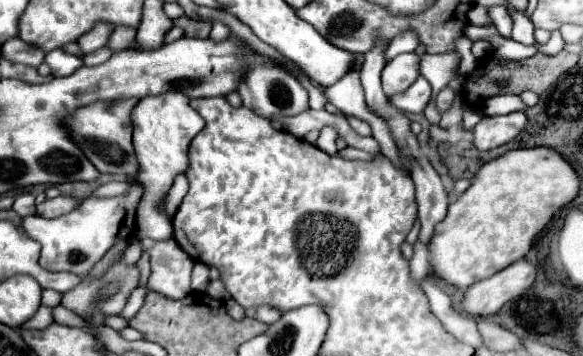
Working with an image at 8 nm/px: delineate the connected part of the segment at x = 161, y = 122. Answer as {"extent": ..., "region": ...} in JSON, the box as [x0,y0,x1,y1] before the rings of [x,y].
{"extent":[132,91,205,241],"region":[[[166,91],[160,95],[148,95],[132,109],[134,149],[140,163],[138,181],[144,185],[144,197],[136,215],[136,237],[150,237],[154,241],[172,239],[172,221],[156,211],[158,201],[170,191],[174,175],[184,173],[188,167],[188,147],[196,133],[204,128],[205,121],[190,107],[190,97],[184,93]]]}

